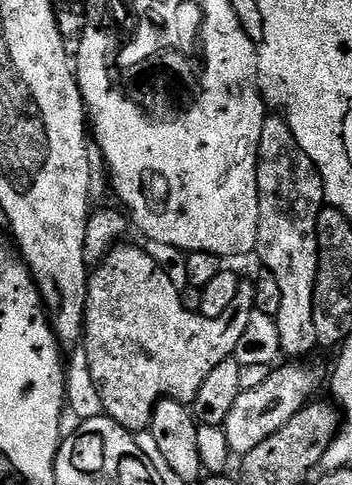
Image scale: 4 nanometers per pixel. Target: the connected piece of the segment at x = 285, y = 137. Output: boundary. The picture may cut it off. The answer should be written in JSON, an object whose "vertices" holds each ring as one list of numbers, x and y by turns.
{"vertices":[[274,113,267,118,266,124,264,125,264,133,262,134,262,140,260,141,260,149,258,150,258,196,260,197,260,221,258,222,258,245,256,248,256,255,259,255,262,258,262,267,265,270,268,270,272,273,272,277,276,277,276,282,280,284,280,309,278,310,278,314,276,316,278,321,278,328,280,329,280,345,282,346,282,355,288,357,291,355,291,360,294,361,302,361,305,355,310,355,313,351,316,351,318,347,318,338,316,337,316,325,312,321,312,309,314,308,314,290,316,289,316,273,318,272,318,218,320,217,320,213,322,212,322,208,326,203,326,194,324,193,324,185,322,184,322,176,318,174,317,169,314,167,314,162,308,157,308,153,304,153,304,149,300,149,300,145,296,141,296,137,292,133,292,129,289,124,286,123,285,118,281,114]]}

